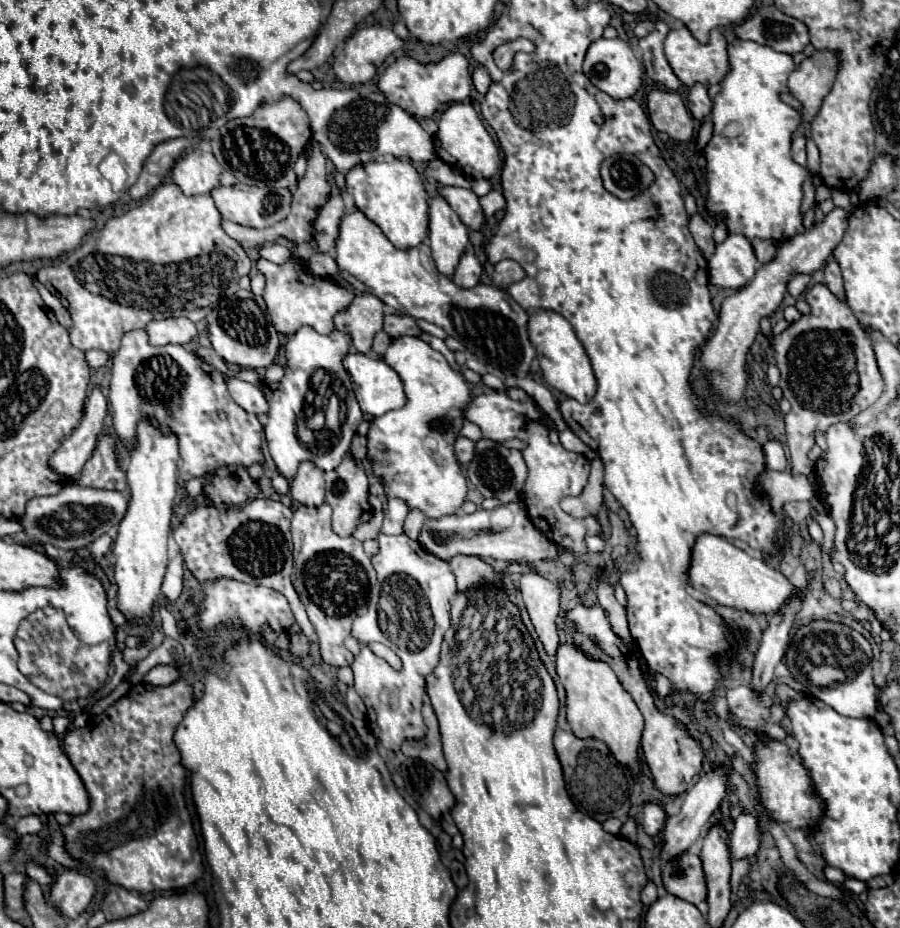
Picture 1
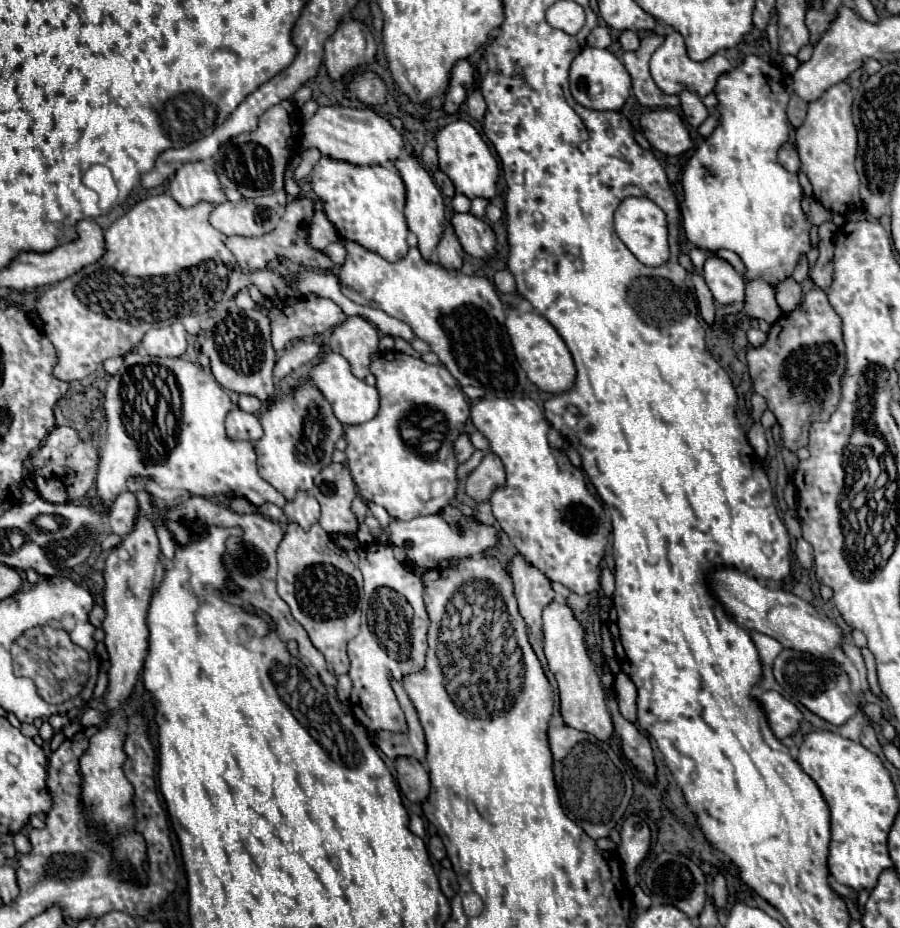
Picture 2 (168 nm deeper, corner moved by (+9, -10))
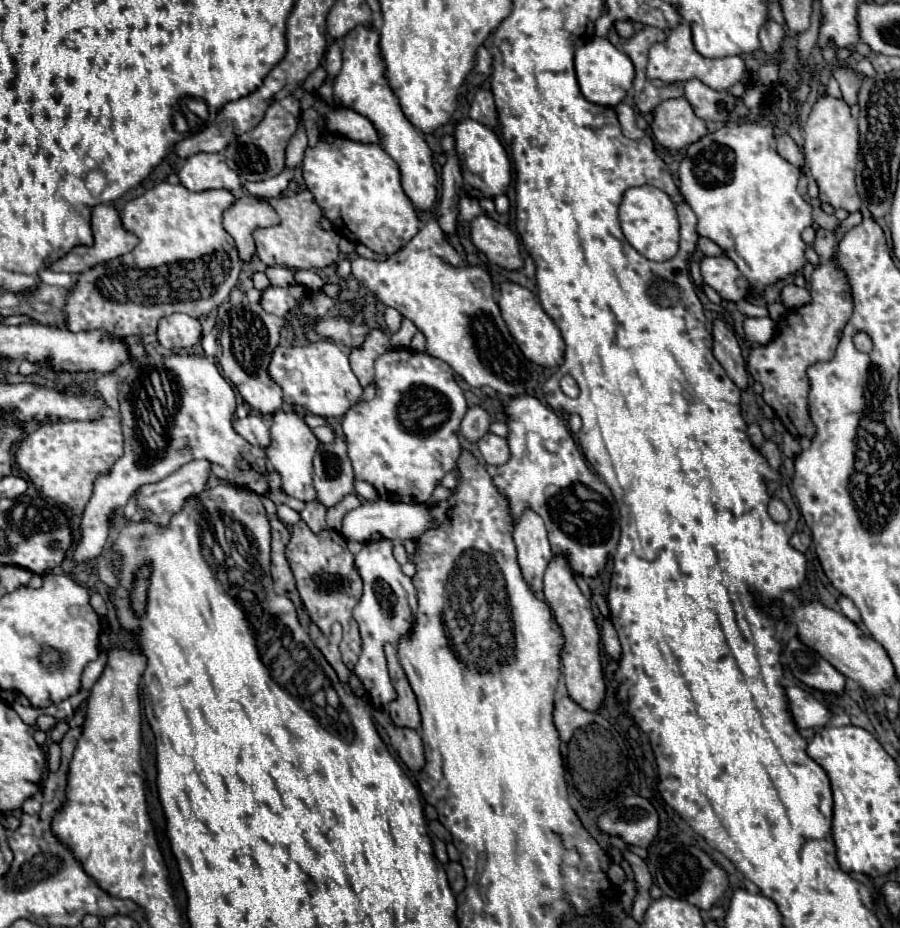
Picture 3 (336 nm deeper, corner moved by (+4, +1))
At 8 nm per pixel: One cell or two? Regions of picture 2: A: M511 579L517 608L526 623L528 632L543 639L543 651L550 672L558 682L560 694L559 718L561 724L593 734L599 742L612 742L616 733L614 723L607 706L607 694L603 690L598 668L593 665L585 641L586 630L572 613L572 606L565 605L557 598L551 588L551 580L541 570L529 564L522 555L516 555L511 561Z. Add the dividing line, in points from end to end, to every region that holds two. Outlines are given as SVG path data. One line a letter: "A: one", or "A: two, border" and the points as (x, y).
A: two, border (556, 598), (550, 601), (541, 612), (543, 638)

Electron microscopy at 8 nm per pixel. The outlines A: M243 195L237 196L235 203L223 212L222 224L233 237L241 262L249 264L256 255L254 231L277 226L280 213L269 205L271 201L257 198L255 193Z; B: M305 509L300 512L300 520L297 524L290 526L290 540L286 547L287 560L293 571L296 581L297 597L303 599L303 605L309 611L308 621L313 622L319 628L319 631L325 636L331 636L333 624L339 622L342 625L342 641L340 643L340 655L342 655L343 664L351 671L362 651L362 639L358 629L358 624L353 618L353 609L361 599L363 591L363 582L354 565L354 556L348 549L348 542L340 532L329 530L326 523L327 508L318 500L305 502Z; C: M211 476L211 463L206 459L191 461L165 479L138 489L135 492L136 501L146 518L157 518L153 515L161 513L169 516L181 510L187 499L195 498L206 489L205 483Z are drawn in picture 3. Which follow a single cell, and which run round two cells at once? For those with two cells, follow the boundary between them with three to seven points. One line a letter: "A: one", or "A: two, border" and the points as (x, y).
A: one
B: two, border (300, 520), (315, 533), (323, 529), (328, 530)
C: one

